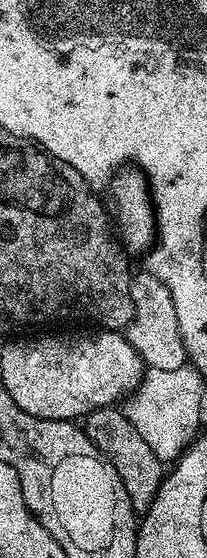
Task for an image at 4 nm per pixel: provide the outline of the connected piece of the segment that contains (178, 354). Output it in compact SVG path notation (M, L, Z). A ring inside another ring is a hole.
M136 273L131 279L131 299L135 311L125 337L139 353L144 367L173 370L188 365L185 344L181 340L181 324L177 324L177 308L173 304L173 296L169 296L169 288L165 288L157 276Z

